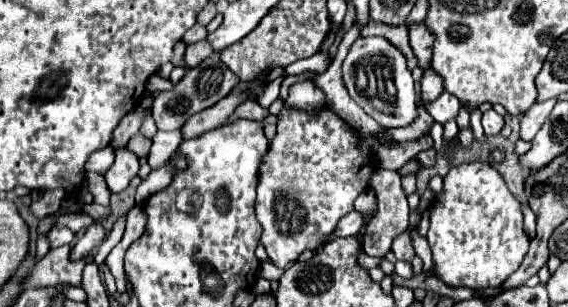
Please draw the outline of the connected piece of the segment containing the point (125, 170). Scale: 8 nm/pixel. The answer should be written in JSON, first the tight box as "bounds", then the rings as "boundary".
{"bounds":[105,149,139,193],"boundary":[[[117,149],[115,163],[113,167],[105,173],[105,181],[111,193],[121,193],[129,187],[129,181],[137,175],[139,171],[139,159],[135,153],[127,149]]]}

